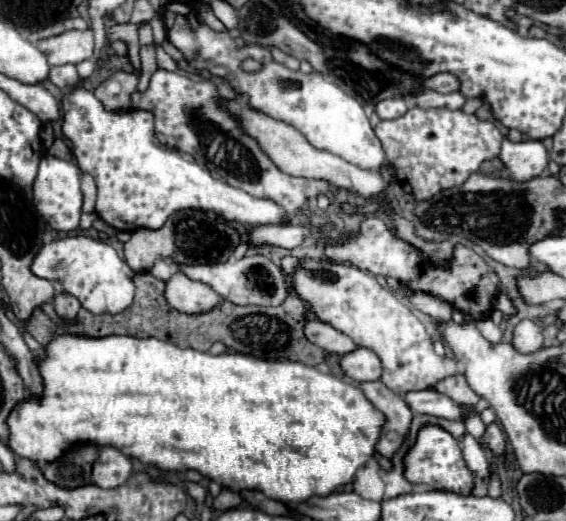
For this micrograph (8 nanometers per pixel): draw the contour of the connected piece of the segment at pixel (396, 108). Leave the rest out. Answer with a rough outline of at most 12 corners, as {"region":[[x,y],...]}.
{"region":[[403,98],[381,100],[377,114],[381,120],[393,120],[407,112]]}

